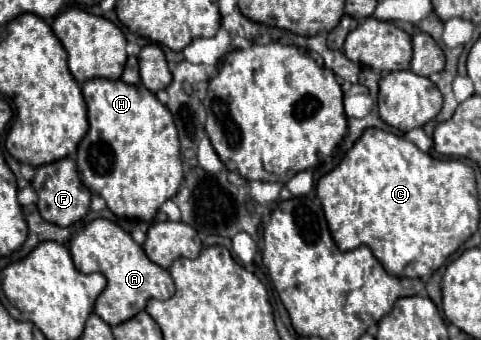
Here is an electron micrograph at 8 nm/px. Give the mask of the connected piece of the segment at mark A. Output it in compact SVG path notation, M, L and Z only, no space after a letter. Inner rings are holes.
M95 218L87 222L69 242L69 250L75 262L75 268L83 274L101 272L107 278L105 290L99 294L95 302L95 312L109 324L121 324L141 312L149 298L167 300L173 296L175 286L169 276L169 270L157 266L147 258L143 248L125 232L119 224L107 218Z

